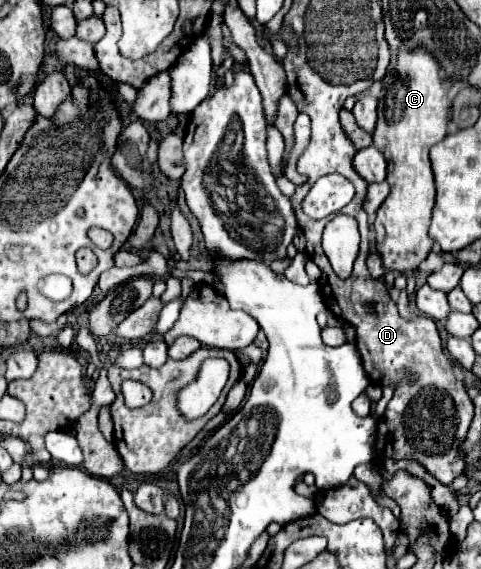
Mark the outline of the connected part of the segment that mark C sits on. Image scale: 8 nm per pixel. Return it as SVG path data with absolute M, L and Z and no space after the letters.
M425 49L417 51L399 51L397 53L397 75L393 79L385 79L385 95L379 99L379 119L373 133L373 145L385 155L387 159L387 183L391 187L389 199L379 207L375 219L375 235L377 235L377 251L383 259L383 267L399 273L417 271L421 261L427 259L433 241L427 235L431 223L431 209L435 205L435 185L433 185L433 171L429 163L429 149L431 145L443 141L447 135L451 99L447 97L449 87L453 85L449 79L443 79L437 61L425 53Z

